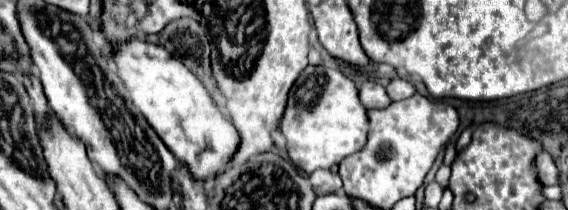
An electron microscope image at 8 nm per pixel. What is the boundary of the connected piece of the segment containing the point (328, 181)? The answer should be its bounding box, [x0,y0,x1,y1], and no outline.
[310,170,342,194]

